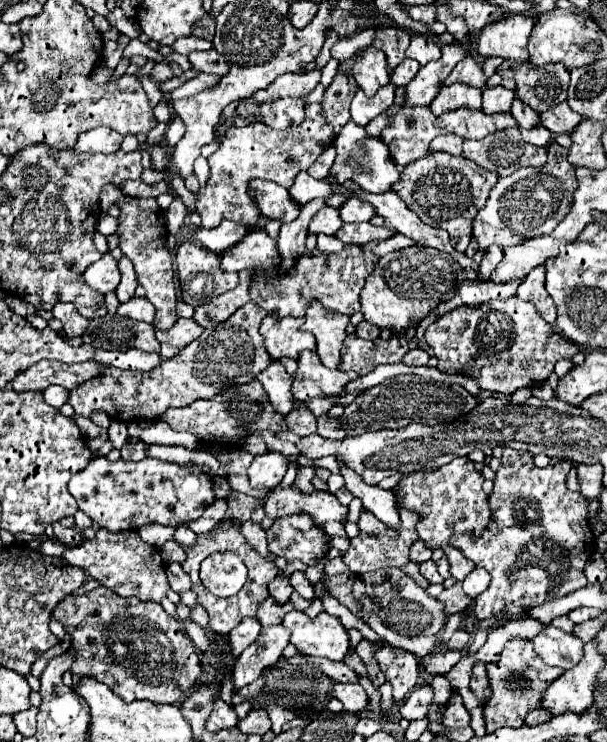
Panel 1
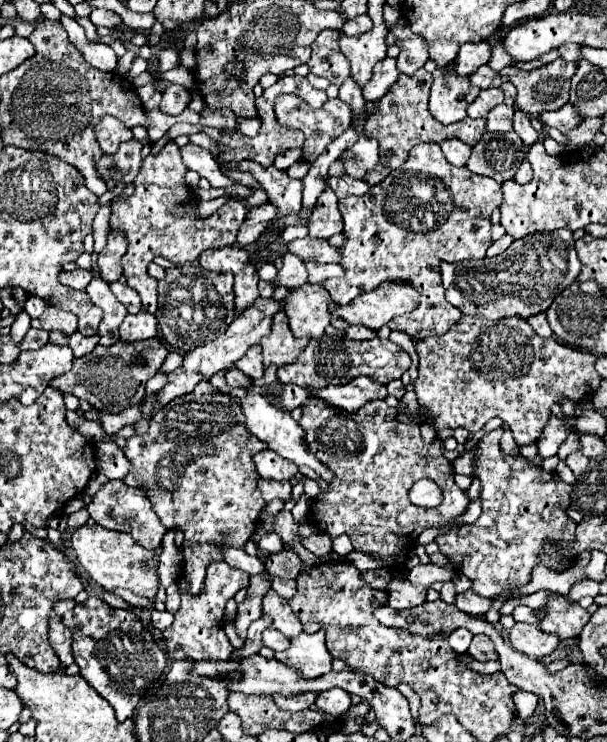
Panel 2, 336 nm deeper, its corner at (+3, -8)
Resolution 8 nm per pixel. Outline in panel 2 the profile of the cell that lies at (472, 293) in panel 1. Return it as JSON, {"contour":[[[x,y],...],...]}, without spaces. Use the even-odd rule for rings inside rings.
{"contour":[[[315,337],[309,341],[305,351],[291,365],[283,365],[277,369],[277,377],[281,383],[295,383],[299,387],[323,387],[323,385],[345,385],[347,381],[367,375],[383,385],[393,379],[401,379],[403,371],[411,367],[411,357],[389,339],[371,339],[371,341],[351,341],[347,337]]]}

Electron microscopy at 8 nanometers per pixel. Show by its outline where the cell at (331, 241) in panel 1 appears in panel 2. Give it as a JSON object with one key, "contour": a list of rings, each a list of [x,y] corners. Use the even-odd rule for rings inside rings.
{"contour":[[[285,253],[283,255],[283,267],[277,273],[277,277],[273,279],[275,287],[287,287],[287,289],[295,289],[307,283],[307,269],[305,263],[293,255],[293,253]]]}

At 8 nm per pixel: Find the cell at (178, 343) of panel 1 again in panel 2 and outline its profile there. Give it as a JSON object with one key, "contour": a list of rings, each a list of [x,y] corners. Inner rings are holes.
{"contour":[[[157,339],[123,343],[117,341],[111,347],[97,345],[91,353],[81,359],[73,359],[73,369],[67,375],[55,377],[51,387],[61,393],[71,393],[77,399],[89,401],[99,413],[121,413],[131,405],[137,405],[145,395],[145,383],[159,371],[167,357],[167,347]]]}

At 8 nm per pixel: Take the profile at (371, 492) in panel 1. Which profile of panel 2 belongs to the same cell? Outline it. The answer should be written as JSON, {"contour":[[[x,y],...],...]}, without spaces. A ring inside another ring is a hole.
{"contour":[[[277,381],[277,383],[271,383],[269,387],[257,387],[257,385],[245,387],[247,395],[245,395],[243,399],[239,399],[239,405],[241,405],[243,413],[245,413],[245,427],[247,427],[247,431],[249,431],[251,435],[255,435],[259,441],[267,443],[267,447],[269,447],[271,451],[279,453],[281,457],[293,461],[295,465],[307,465],[307,467],[315,469],[325,481],[331,481],[331,479],[333,479],[333,473],[329,471],[329,467],[323,465],[323,463],[319,463],[317,457],[307,449],[307,445],[305,445],[305,441],[303,441],[303,429],[301,429],[301,425],[291,417],[289,411],[279,409],[279,407],[269,399],[271,395],[275,395],[275,397],[281,395],[281,389],[283,389],[283,385],[281,385],[279,381]]]}

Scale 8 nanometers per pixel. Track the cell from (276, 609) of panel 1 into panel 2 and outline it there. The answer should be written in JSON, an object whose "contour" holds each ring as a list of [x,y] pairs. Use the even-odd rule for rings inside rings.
{"contour":[[[273,589],[267,591],[265,599],[263,599],[263,613],[269,615],[273,619],[273,627],[279,629],[285,637],[293,639],[297,637],[303,629],[301,629],[301,621],[299,617],[291,611],[287,599],[279,597]]]}

